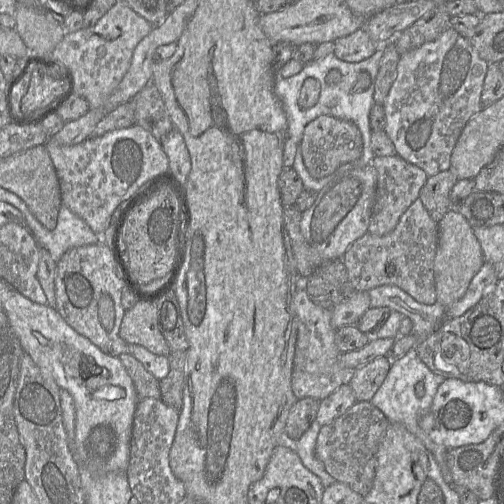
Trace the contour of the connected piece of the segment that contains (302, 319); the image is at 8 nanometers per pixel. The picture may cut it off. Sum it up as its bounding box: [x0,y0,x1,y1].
[291,289,349,400]

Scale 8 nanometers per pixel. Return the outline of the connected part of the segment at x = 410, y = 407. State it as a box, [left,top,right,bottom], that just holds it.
[370,348,454,484]

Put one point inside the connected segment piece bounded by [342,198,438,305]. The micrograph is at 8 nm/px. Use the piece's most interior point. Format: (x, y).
(404, 258)

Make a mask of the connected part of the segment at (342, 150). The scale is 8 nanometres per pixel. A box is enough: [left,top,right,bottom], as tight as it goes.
[299,115,363,179]

